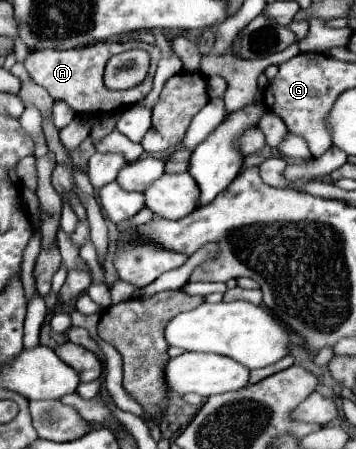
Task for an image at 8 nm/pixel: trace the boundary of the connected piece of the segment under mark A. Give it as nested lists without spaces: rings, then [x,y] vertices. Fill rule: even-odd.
[[[97,43],[97,45],[89,45],[89,47],[79,47],[73,51],[35,51],[25,59],[25,69],[31,75],[31,79],[35,83],[39,83],[41,87],[45,87],[49,91],[49,95],[53,99],[65,101],[69,103],[69,107],[75,113],[83,113],[83,115],[99,115],[99,113],[115,113],[121,111],[129,105],[135,105],[137,101],[141,101],[153,87],[153,77],[157,71],[157,63],[161,59],[161,49],[159,45],[147,45],[147,43]],[[129,49],[145,49],[151,55],[151,69],[147,79],[137,87],[137,89],[129,89],[129,91],[111,91],[105,87],[103,83],[103,69],[105,63],[121,53],[121,51],[129,51]]]

